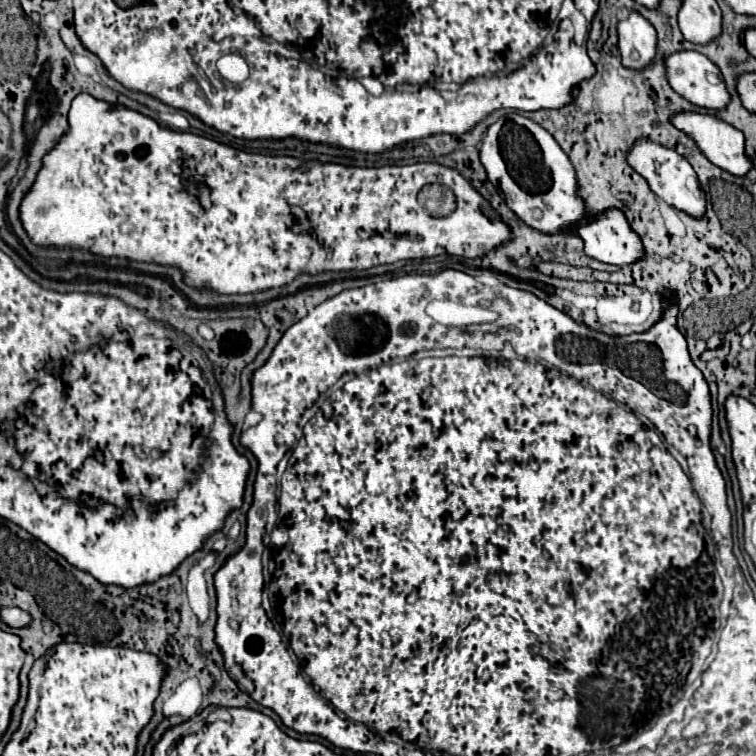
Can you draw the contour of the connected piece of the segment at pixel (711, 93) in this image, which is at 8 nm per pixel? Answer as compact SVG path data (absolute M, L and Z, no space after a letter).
M677 51L673 55L667 55L665 71L667 71L669 85L693 105L707 107L707 109L721 109L729 103L729 93L725 91L725 83L721 79L719 69L699 51Z

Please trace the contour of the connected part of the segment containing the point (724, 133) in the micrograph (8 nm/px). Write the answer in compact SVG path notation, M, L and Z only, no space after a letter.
M679 111L679 113L675 113L669 121L671 121L673 127L677 127L679 131L685 131L685 135L689 135L689 137L697 143L697 147L701 149L701 153L703 153L713 165L717 165L717 167L729 171L731 175L741 177L741 175L745 175L745 173L753 167L751 161L745 157L745 151L743 151L743 143L745 143L743 133L737 131L735 127L729 127L729 123L717 119L715 115L709 115L709 113L695 113L695 111Z

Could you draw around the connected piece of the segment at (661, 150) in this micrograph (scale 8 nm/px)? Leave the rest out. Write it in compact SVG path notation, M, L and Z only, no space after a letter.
M637 139L637 143L633 143L633 147L627 151L625 155L627 163L641 175L647 179L651 191L665 201L667 205L685 211L693 217L701 217L705 211L705 197L703 191L699 191L699 181L697 181L697 173L693 171L693 167L689 165L689 161L685 157L681 157L679 153L675 153L669 147L663 147L659 143L653 143L651 139Z

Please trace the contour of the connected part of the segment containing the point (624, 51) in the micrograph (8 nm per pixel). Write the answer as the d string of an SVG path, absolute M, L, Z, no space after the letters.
M631 11L627 19L617 23L619 51L623 65L629 69L643 69L651 63L657 45L655 27L637 11Z

